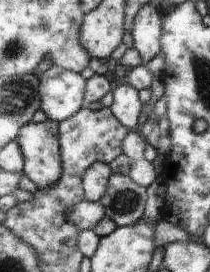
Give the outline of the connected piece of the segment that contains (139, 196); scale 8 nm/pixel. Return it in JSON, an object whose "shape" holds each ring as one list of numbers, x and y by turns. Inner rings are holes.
{"shape":[[111,174,109,190,102,196,102,200,99,200,104,206,105,215,117,227,136,224,144,214,146,189,134,182,130,176]]}

